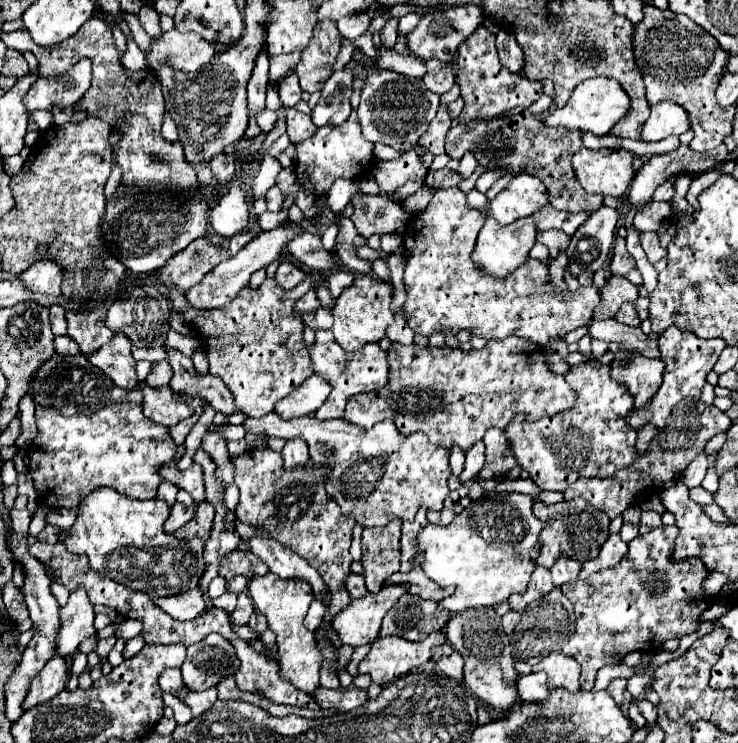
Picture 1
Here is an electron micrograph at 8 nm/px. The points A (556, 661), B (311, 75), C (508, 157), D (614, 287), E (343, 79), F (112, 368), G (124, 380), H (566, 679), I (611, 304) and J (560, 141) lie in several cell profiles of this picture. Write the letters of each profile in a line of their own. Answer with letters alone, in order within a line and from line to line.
A H
B
C J
D I
E
F G

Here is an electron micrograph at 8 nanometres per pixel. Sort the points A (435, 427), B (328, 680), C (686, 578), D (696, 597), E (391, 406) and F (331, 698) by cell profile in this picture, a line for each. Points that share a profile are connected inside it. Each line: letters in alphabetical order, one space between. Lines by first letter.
A E
B
C D
F

